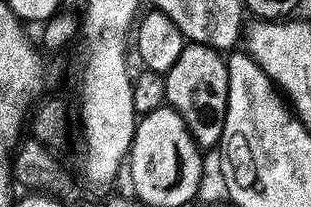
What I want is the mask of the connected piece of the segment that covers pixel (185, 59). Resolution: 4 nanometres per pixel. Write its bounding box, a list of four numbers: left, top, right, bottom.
[165,44,229,150]

